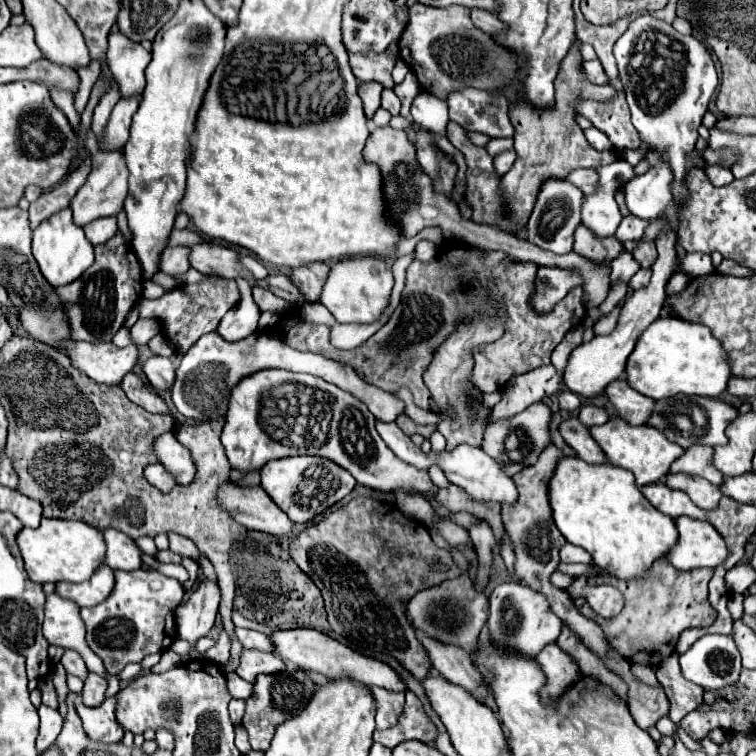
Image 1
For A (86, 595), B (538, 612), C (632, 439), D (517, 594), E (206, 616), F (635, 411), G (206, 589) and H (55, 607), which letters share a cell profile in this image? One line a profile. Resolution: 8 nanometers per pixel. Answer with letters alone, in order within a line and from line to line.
A
B D
C
E G
F
H

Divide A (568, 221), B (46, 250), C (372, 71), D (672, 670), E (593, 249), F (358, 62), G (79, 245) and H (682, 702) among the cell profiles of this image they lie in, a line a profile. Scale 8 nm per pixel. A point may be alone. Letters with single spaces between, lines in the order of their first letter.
A
B G
C F
D H
E

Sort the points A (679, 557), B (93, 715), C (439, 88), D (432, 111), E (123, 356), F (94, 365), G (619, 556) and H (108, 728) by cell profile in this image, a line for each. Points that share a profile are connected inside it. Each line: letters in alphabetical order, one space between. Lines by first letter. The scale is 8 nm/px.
A
B H
C
D
E F
G

